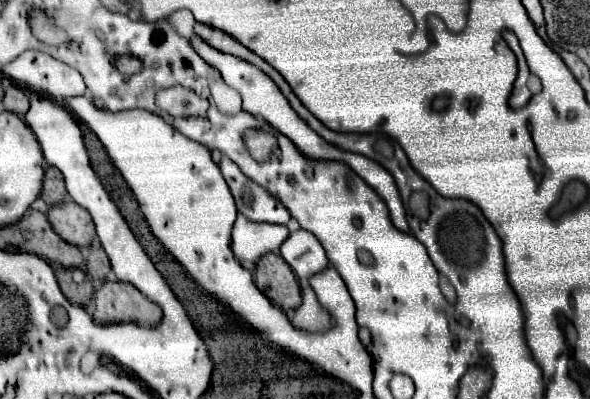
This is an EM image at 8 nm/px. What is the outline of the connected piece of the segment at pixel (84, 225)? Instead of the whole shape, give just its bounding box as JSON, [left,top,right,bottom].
[48,200,96,246]

